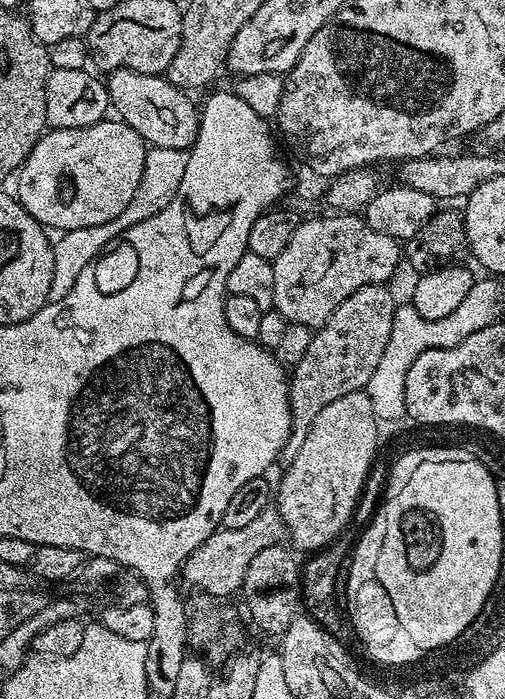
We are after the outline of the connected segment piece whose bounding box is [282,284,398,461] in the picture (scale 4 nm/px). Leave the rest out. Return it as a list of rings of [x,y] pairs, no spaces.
[[[382,284],[362,286],[362,290],[350,294],[350,298],[346,298],[330,318],[326,318],[322,328],[313,331],[302,362],[294,365],[290,372],[288,408],[292,412],[292,429],[282,453],[285,461],[294,459],[298,450],[302,450],[302,442],[306,442],[310,426],[314,426],[314,418],[318,418],[334,398],[367,389],[394,327],[398,300],[392,297],[390,289]]]

